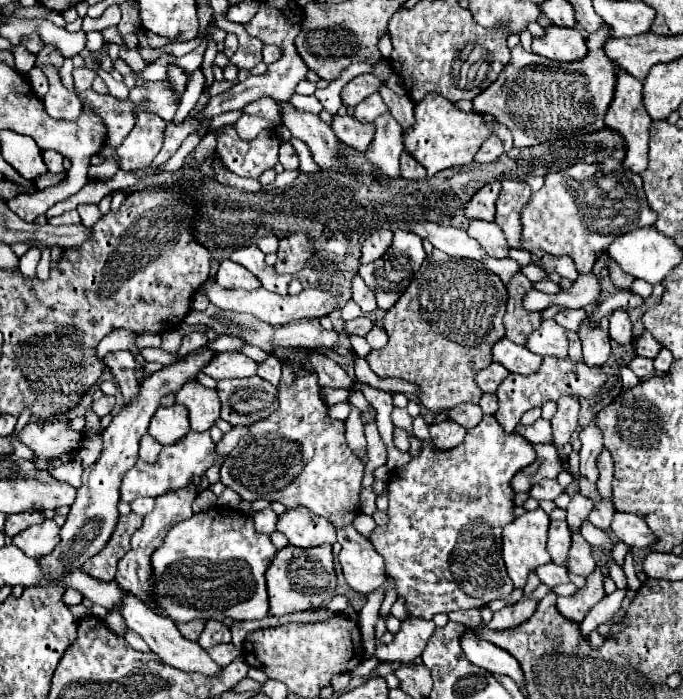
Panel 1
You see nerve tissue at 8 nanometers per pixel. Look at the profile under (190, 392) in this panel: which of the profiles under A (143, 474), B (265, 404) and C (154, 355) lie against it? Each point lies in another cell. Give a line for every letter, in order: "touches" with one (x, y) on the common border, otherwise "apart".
A: touches (199, 431)
B: touches (219, 402)
C: apart

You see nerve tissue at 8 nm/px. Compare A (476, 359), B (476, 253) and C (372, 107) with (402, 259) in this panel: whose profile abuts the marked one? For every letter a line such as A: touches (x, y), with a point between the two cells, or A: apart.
A: touches (407, 286)
B: touches (416, 234)
C: apart

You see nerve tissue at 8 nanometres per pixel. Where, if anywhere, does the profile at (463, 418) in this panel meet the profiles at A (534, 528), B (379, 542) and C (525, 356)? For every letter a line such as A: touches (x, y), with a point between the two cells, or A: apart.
A: apart
B: touches (477, 424)
C: apart

